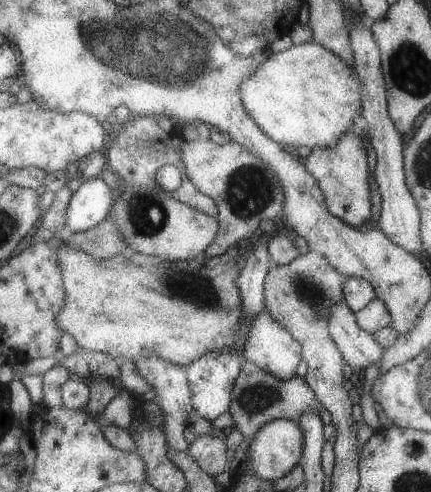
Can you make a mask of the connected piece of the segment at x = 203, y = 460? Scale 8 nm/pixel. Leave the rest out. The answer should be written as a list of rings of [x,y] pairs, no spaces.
[[[201,434],[188,445],[186,452],[207,475],[216,476],[227,471],[229,452],[223,438]]]

